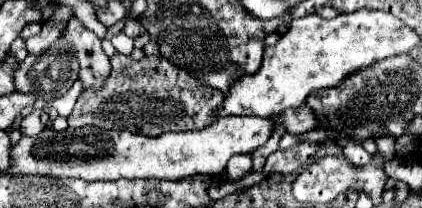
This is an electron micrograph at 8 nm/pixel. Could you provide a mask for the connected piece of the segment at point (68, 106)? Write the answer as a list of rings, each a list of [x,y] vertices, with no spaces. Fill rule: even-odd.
[[[76,80],[64,95],[51,101],[49,105],[52,105],[57,110],[59,116],[68,118],[82,91],[83,85],[81,81]]]

